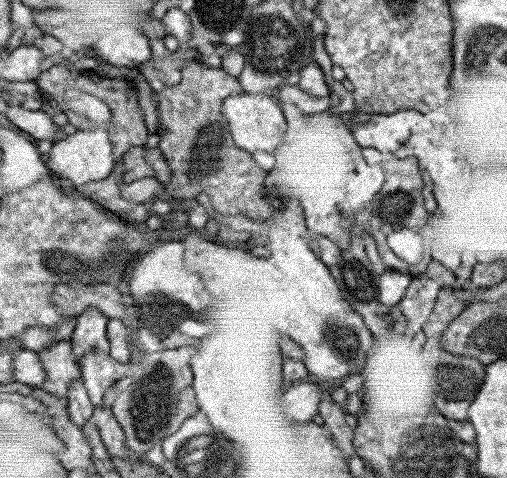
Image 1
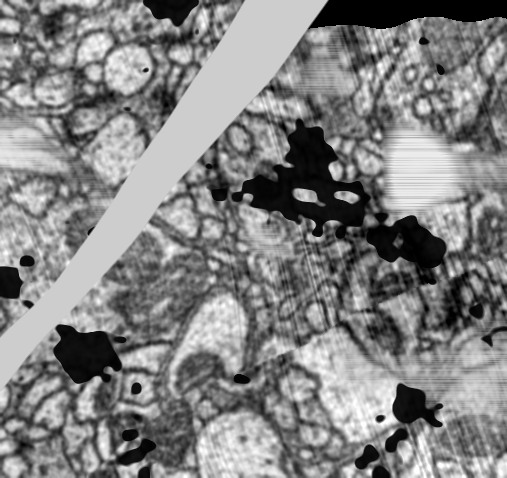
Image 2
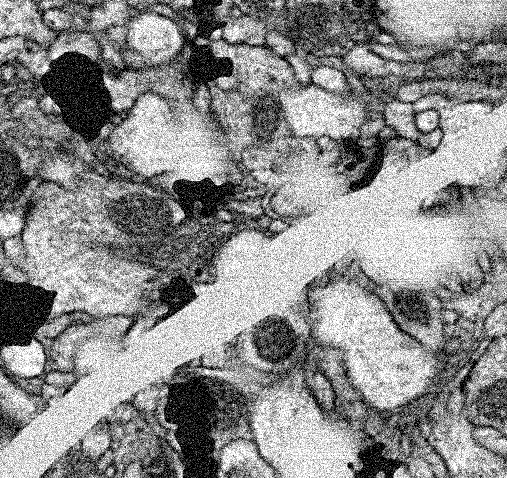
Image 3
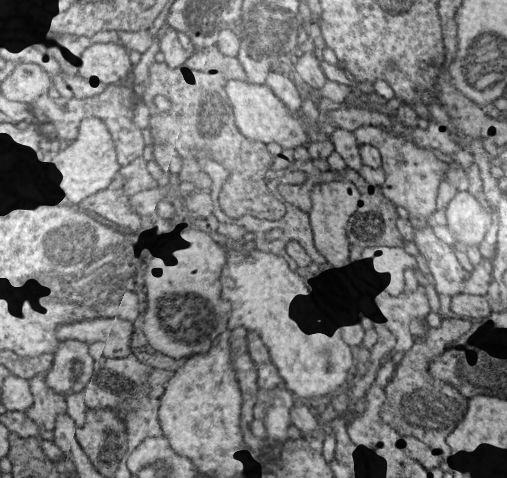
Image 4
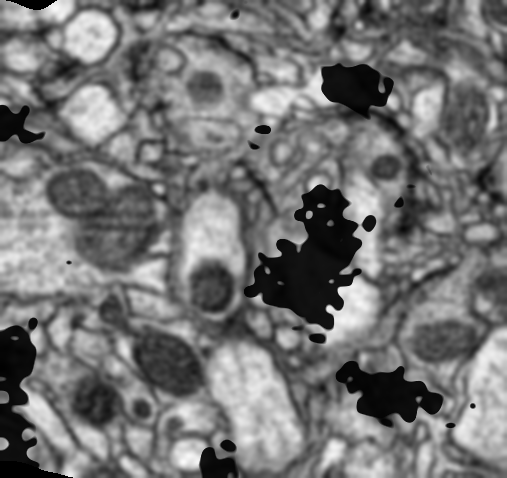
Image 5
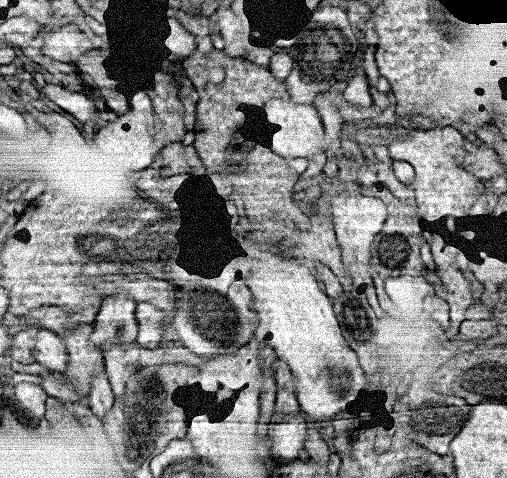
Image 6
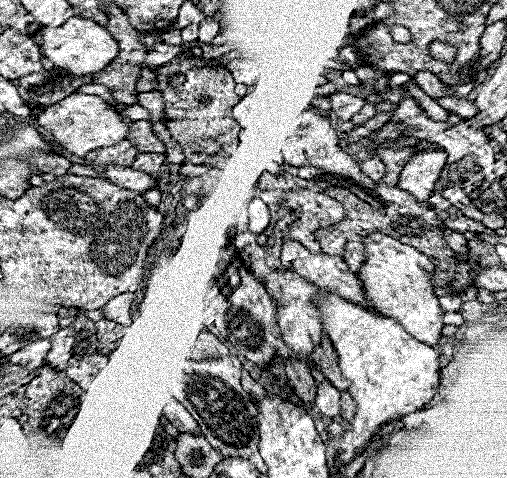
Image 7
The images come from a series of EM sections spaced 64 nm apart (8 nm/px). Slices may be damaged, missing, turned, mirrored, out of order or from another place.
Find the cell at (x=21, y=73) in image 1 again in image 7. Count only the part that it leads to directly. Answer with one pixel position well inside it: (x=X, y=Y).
(x=17, y=55)

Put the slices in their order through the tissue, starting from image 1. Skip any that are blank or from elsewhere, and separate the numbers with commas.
1, 6, 4, 3, 2, 5, 7

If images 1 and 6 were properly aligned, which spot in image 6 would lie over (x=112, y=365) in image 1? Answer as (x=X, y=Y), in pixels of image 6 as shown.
(x=138, y=350)

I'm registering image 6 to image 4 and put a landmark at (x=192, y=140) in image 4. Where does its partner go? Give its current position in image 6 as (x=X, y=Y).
(x=224, y=156)

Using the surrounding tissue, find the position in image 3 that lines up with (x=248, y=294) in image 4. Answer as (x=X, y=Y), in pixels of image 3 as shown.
(x=326, y=317)

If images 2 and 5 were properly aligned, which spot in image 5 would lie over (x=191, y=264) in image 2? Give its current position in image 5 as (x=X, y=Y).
(x=133, y=193)

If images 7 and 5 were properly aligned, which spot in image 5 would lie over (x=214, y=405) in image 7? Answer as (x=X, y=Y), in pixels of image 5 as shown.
(x=163, y=363)

